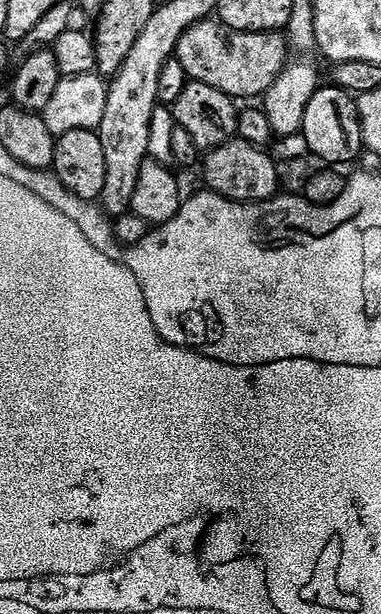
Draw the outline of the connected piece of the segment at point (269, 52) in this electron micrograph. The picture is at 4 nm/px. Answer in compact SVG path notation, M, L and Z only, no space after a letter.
M208 19L189 27L175 48L174 58L181 63L188 78L209 87L217 87L232 99L262 98L283 74L288 64L287 41L279 31L241 33L232 31L218 19Z

